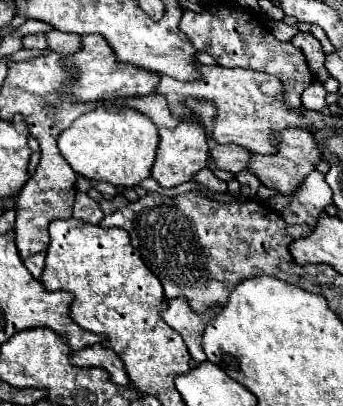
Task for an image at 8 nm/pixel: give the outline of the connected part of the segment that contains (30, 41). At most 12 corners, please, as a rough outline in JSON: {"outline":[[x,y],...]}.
{"outline":[[42,33],[22,37],[24,49],[46,49]]}

